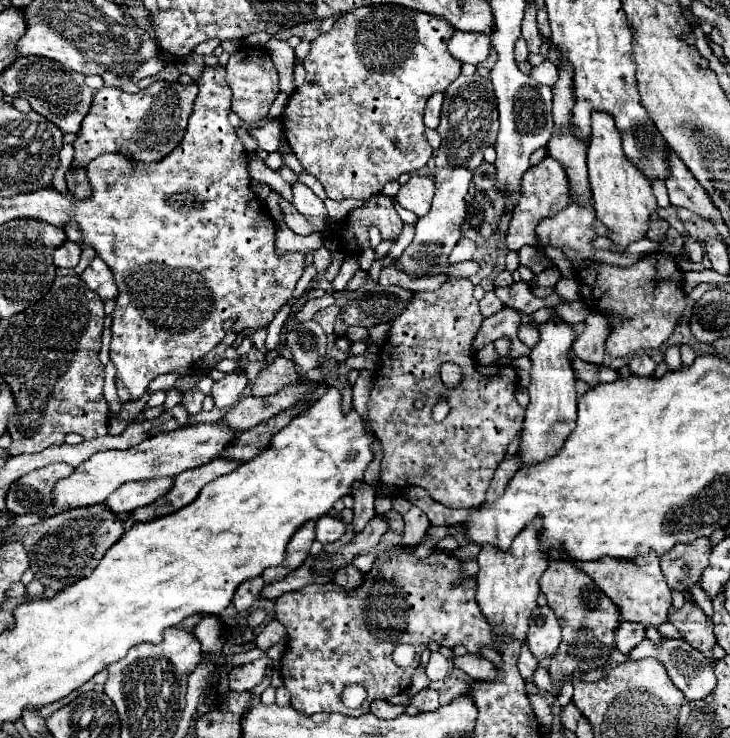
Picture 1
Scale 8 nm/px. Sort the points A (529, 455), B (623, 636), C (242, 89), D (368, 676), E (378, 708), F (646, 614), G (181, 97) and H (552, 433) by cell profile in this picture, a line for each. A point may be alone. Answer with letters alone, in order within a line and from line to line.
A H
B
C
D
E
F
G

